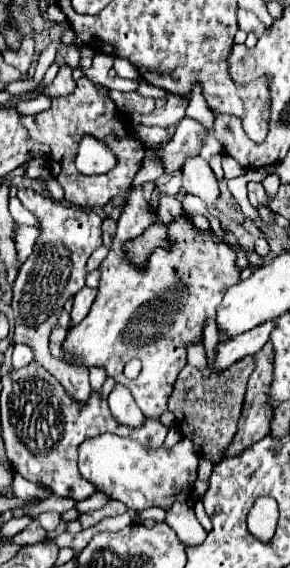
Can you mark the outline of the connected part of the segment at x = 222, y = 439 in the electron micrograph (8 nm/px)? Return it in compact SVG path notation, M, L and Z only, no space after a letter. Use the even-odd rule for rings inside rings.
M253 357L241 359L229 371L223 373L215 373L209 367L201 371L187 365L175 381L173 393L169 397L169 411L175 415L175 425L183 437L191 437L199 455L209 459L213 465L221 463L229 443L233 441L233 435L237 433L245 387L249 375L253 373L253 367L255 367Z

